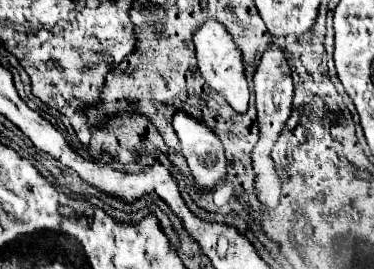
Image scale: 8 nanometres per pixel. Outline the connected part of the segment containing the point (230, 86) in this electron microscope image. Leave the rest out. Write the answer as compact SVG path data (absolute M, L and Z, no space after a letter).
M205 21L195 33L193 43L197 49L199 71L205 77L205 81L209 81L209 85L227 99L227 103L233 107L235 113L245 113L249 103L249 85L243 73L243 59L237 45L233 45L233 39L229 39L225 27L217 21Z

